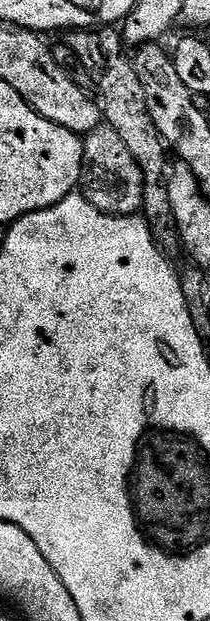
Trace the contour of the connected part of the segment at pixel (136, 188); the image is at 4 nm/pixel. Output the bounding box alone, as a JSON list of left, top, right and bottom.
[79,124,145,217]

